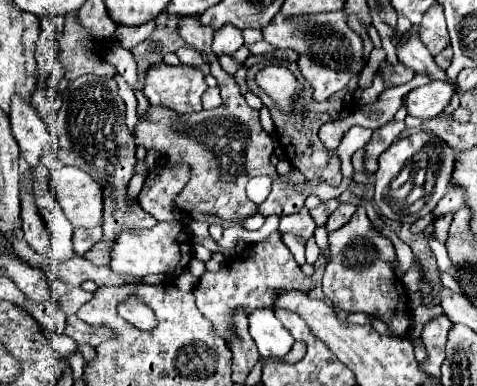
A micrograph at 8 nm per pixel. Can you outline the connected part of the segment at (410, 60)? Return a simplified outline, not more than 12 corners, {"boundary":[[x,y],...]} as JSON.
{"boundary":[[418,34],[404,38],[398,60],[416,74],[448,80]]}

